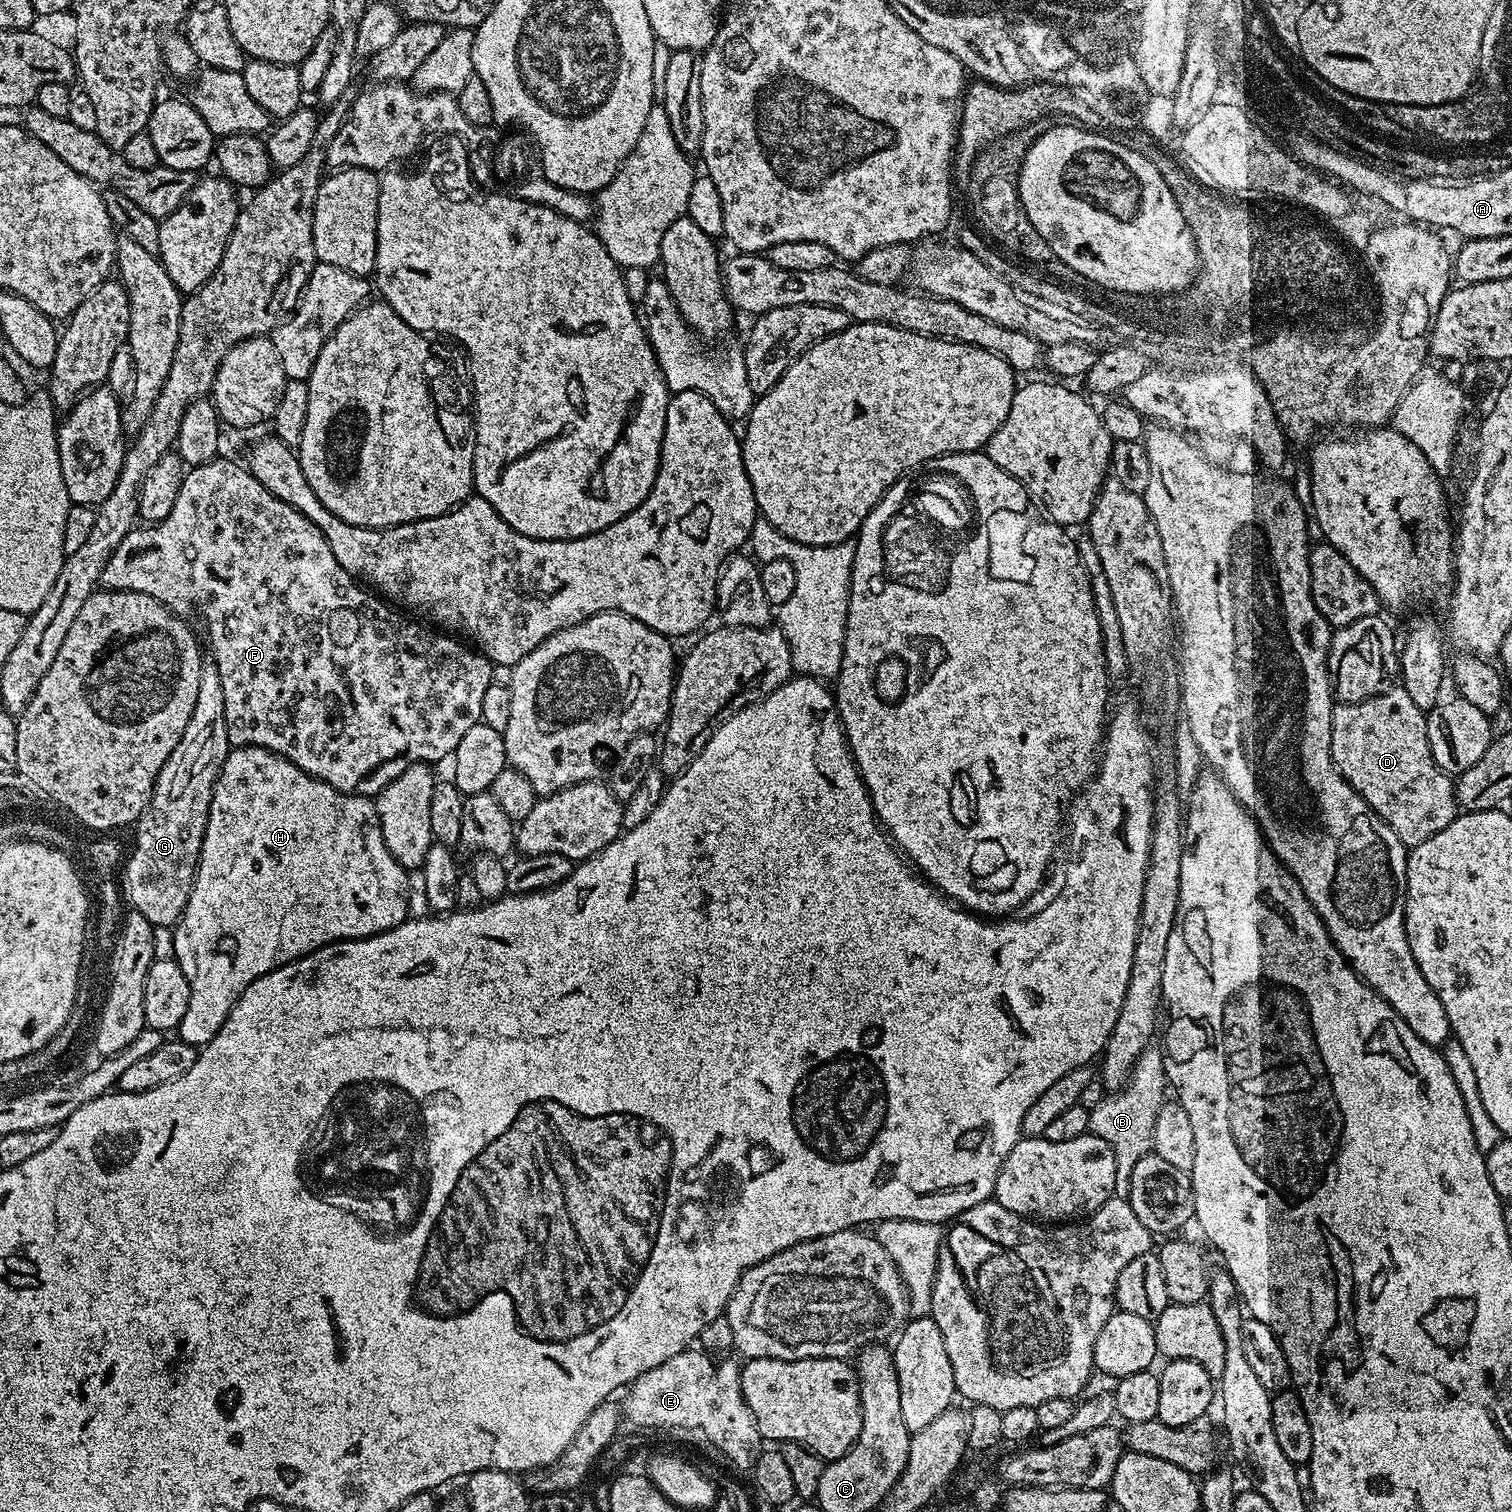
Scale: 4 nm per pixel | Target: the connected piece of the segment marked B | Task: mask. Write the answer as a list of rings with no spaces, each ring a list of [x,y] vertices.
[[[1150,1046],[1138,1058],[1124,1087],[1105,1095],[1104,1100],[1089,1111],[1088,1132],[1102,1138],[1102,1142],[1106,1142],[1110,1150],[1114,1150],[1117,1193],[1127,1193],[1130,1174],[1138,1163],[1138,1158],[1152,1151],[1154,1122],[1158,1119],[1158,1110],[1162,1110],[1166,1102],[1164,1091],[1169,1091],[1169,1088],[1168,1075],[1164,1069],[1164,1052],[1159,1047]]]

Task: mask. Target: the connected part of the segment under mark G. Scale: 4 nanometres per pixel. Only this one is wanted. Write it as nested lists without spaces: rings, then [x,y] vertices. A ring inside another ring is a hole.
[[[204,662],[198,678],[198,699],[190,722],[186,722],[186,734],[182,734],[182,742],[174,746],[174,754],[166,758],[166,766],[158,774],[152,797],[134,825],[136,845],[122,864],[127,907],[142,914],[157,929],[171,929],[186,910],[196,880],[214,786],[229,751],[222,678],[218,678],[215,664]]]

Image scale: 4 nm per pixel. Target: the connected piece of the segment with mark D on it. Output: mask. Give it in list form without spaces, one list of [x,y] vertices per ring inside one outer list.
[[[1403,686],[1385,687],[1376,696],[1366,698],[1353,704],[1332,705],[1330,718],[1330,742],[1332,743],[1332,760],[1344,776],[1344,781],[1354,789],[1379,816],[1398,834],[1404,847],[1417,848],[1426,838],[1446,830],[1450,822],[1458,815],[1456,803],[1456,785],[1449,773],[1443,772],[1434,762],[1428,737],[1428,718],[1426,713],[1406,694]]]

